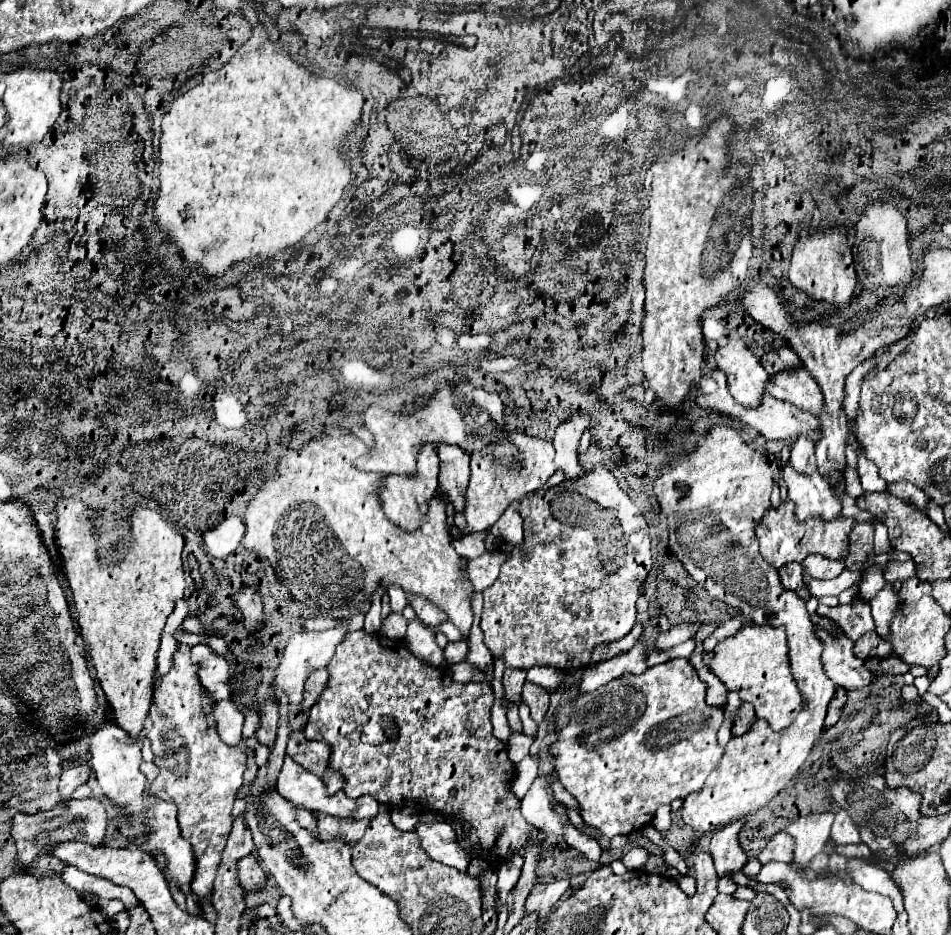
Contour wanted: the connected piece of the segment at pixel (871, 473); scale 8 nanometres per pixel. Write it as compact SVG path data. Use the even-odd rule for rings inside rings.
M860 453L860 457L858 457L858 475L860 475L864 491L868 491L868 493L888 493L886 481L882 477L878 477L876 465L872 465L872 461L868 461L864 457L864 453Z

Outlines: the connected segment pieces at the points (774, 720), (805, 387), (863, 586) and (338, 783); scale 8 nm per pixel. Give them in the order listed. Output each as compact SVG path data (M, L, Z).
M746 623L734 637L720 641L714 647L714 661L710 663L712 673L726 685L726 689L736 691L742 701L748 701L756 707L756 717L766 719L774 731L784 729L786 723L792 723L794 717L804 709L804 697L792 681L788 665L788 645L784 627L768 627Z
M798 369L794 373L782 371L772 375L766 391L780 401L788 401L812 413L814 417L818 417L824 409L824 397L820 393L820 387L816 385L816 379L806 369Z
M872 565L870 569L864 571L864 577L860 581L860 595L866 601L870 601L882 587L886 587L886 581L882 577L882 569L876 567L876 565Z
M328 767L328 771L324 773L324 779L322 779L326 785L328 785L328 793L336 793L336 791L340 791L342 789L342 785L344 785L344 779L342 779L342 775L340 773L336 773L334 769L330 769Z

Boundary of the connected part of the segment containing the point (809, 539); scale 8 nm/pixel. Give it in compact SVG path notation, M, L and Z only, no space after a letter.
M792 501L780 505L778 509L768 509L764 519L756 525L756 537L758 537L758 543L760 543L760 555L770 565L774 565L776 569L780 569L782 565L786 565L790 561L800 563L810 553L818 553L818 555L824 555L828 559L838 559L842 555L848 555L848 533L852 529L854 519L840 517L838 521L820 521L818 517L812 517L812 519L808 519L804 523L806 525L796 521Z

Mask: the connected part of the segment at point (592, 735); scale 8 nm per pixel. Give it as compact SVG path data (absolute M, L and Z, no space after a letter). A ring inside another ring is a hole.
M672 659L650 667L642 675L620 675L590 695L564 705L552 717L556 729L560 723L558 739L550 747L550 753L556 757L560 783L580 803L582 819L600 831L602 849L608 847L614 835L628 835L648 825L660 803L684 799L704 785L708 773L720 765L720 757L724 755L716 733L726 719L726 711L726 705L710 707L706 703L706 683L700 681L698 671L688 659Z

